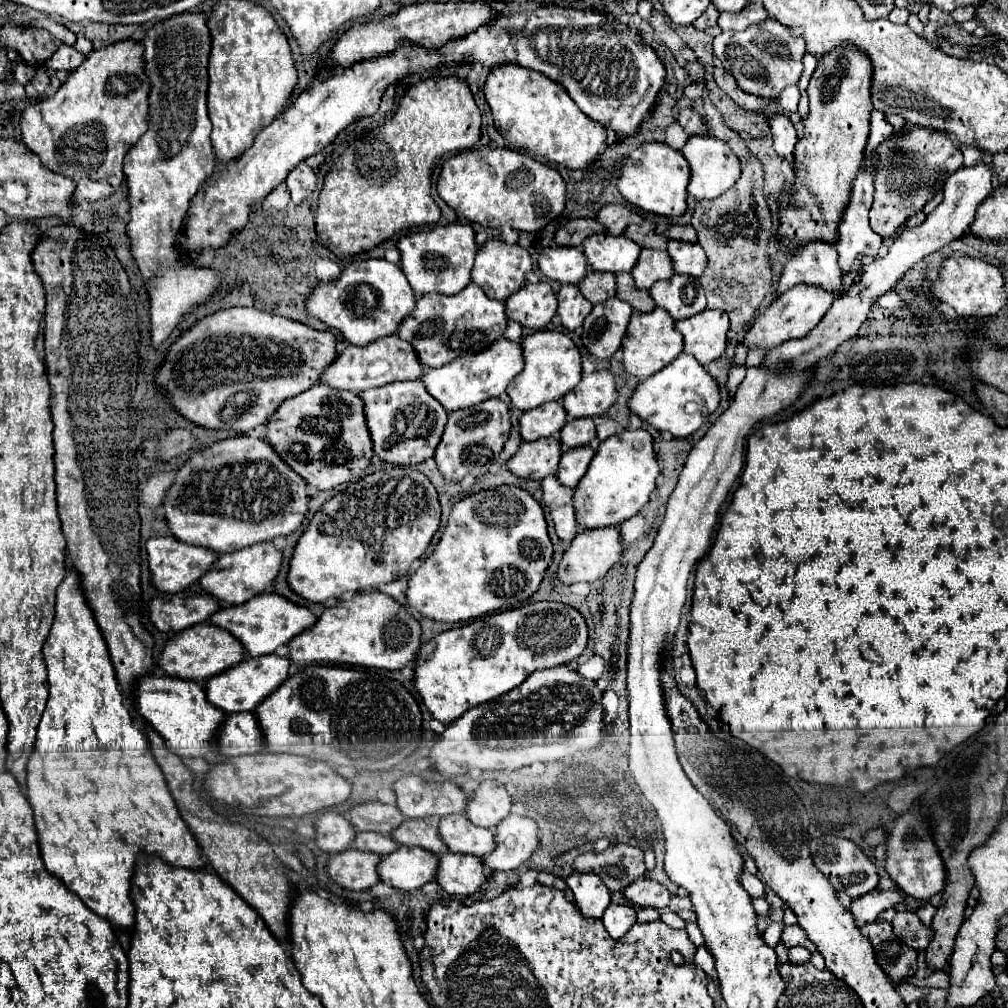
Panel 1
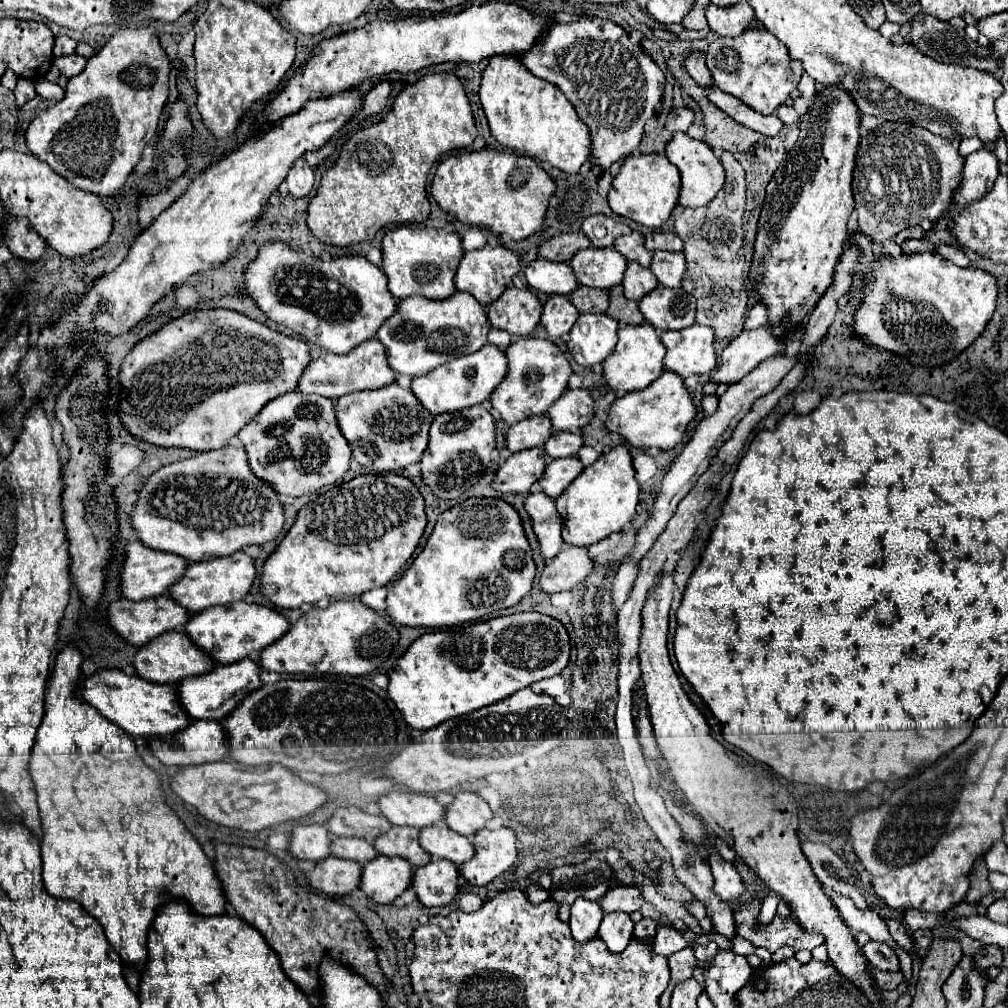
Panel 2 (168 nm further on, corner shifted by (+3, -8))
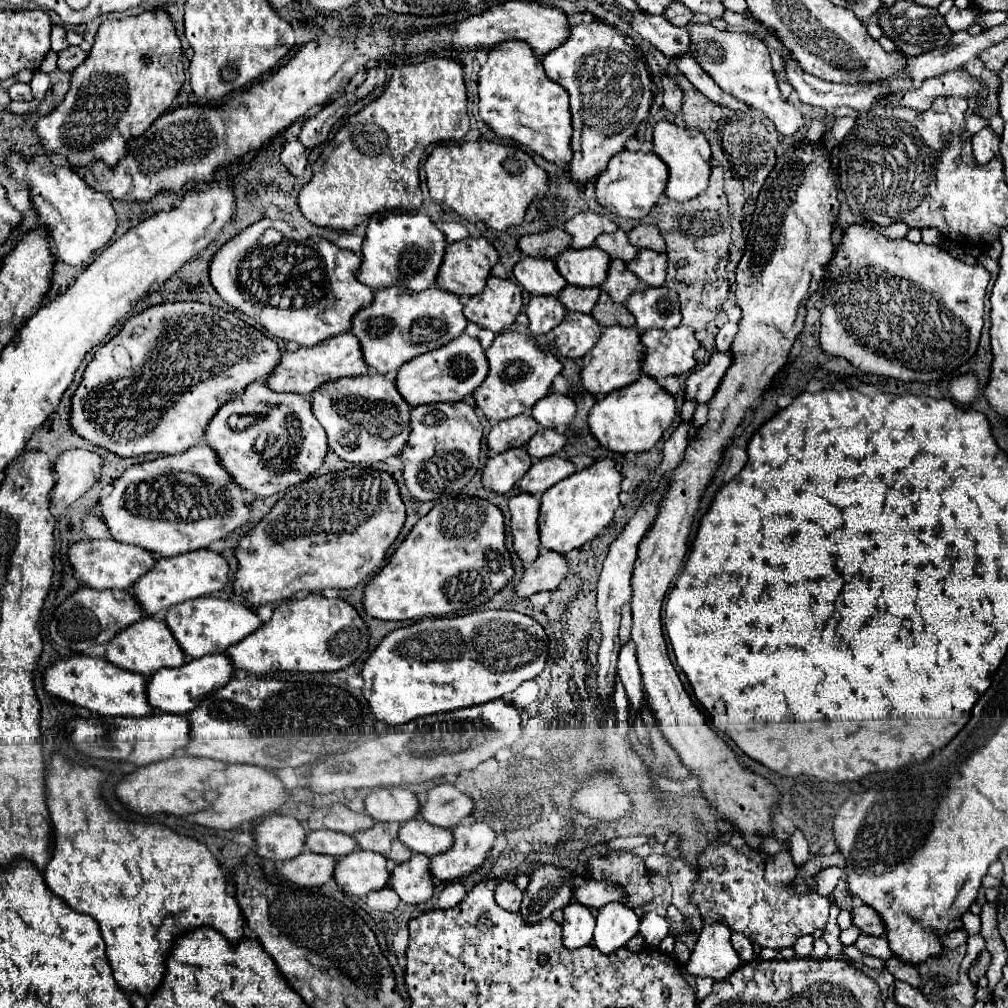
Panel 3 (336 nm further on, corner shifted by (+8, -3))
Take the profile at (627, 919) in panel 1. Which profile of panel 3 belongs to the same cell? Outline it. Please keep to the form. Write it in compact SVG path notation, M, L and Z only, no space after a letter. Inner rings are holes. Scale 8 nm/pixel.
M608 903L598 911L594 945L610 955L612 951L624 947L638 933L640 919L624 903Z

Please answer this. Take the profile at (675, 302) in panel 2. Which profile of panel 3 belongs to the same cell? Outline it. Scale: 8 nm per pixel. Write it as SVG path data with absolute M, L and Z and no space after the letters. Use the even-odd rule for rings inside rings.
M638 283L636 293L628 297L626 307L636 317L636 327L646 329L674 329L682 321L680 297L668 287L650 287Z

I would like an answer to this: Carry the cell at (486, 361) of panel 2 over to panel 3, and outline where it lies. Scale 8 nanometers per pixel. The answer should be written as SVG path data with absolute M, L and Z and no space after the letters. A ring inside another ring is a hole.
M460 335L456 341L450 341L448 345L444 345L444 349L424 353L424 355L408 361L408 365L400 367L396 385L398 385L398 391L402 393L402 397L406 397L406 401L410 405L460 401L460 399L472 395L478 385L482 385L482 381L488 375L488 369L490 369L490 365L488 365L488 359L484 355L480 341L474 337L468 337L468 335Z

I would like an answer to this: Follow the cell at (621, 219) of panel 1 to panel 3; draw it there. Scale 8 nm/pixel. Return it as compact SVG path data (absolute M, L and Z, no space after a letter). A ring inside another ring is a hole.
M586 211L586 213L578 213L574 215L566 227L564 227L572 237L572 247L576 249L584 249L584 247L592 247L596 237L602 233L614 233L618 229L618 225L614 221L610 221L604 215Z

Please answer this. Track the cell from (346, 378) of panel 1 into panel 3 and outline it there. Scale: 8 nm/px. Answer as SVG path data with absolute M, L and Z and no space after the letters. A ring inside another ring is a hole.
M342 333L340 337L332 337L324 341L324 345L314 345L314 347L300 347L296 353L284 351L284 361L276 367L276 373L268 377L268 385L274 391L290 391L290 393L300 393L300 395L310 395L314 393L320 385L342 379L342 377L356 377L356 375L366 375L368 365L362 355L362 347L358 337L354 333Z

